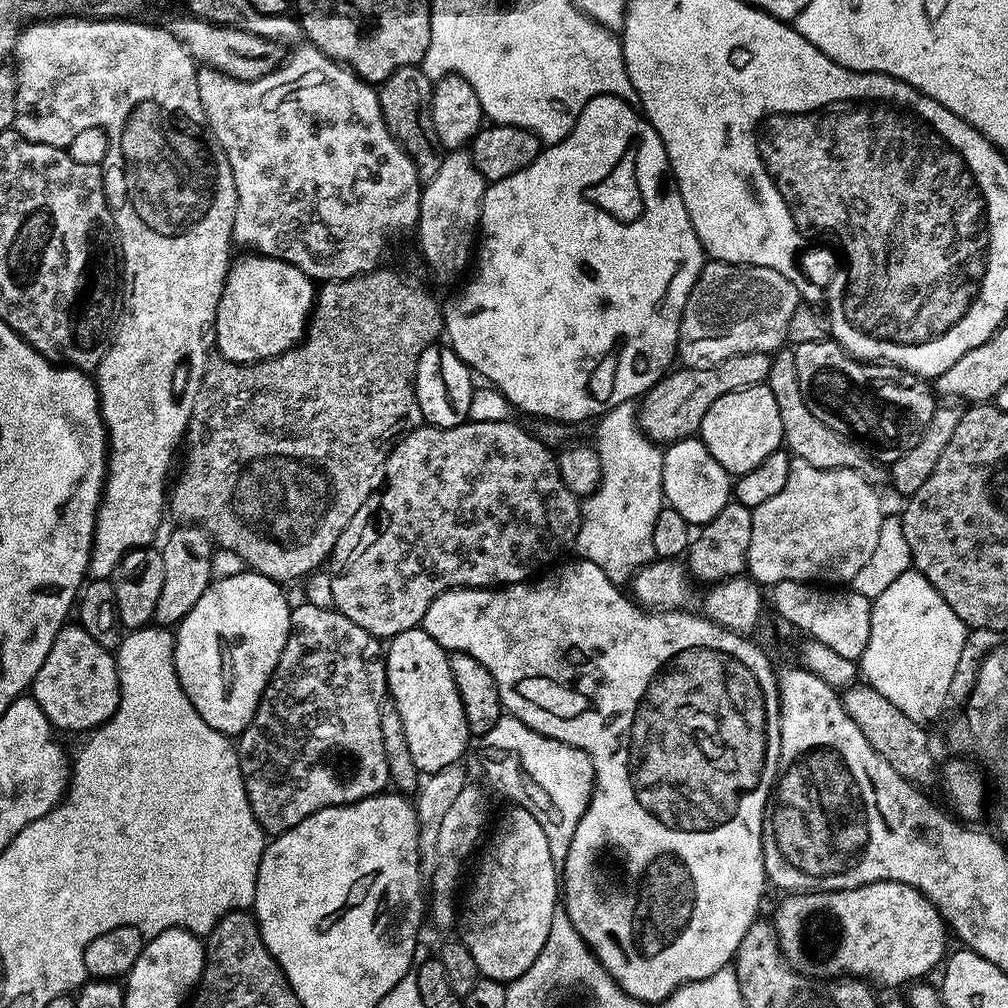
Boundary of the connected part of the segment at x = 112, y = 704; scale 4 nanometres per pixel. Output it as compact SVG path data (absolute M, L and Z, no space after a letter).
M69 623L58 638L54 638L54 646L50 646L50 654L46 654L46 662L42 662L42 670L38 670L30 694L38 706L42 706L53 729L61 733L91 733L112 719L120 701L115 655L94 642L79 623Z

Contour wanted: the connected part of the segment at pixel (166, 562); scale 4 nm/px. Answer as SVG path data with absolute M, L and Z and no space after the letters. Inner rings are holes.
M180 524L165 538L160 548L162 554L162 595L158 598L155 623L160 626L175 626L180 623L190 610L194 610L194 602L202 598L208 585L212 583L212 554L214 541L205 528L197 528L195 524Z

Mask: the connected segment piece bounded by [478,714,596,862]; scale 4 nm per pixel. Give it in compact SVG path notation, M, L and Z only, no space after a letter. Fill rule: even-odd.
M502 714L486 734L479 737L480 764L484 772L492 776L492 784L504 796L512 799L511 803L523 806L538 818L538 826L546 833L550 842L550 854L558 862L563 861L564 856L570 850L570 844L574 838L574 830L578 830L578 822L582 822L582 814L586 814L588 803L592 801L596 772L592 769L592 757L580 748L570 746L566 742L558 742L549 736L530 730L524 720Z

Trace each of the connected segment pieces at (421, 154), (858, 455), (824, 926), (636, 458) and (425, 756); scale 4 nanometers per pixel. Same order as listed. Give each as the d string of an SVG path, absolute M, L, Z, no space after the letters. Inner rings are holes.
M406 66L402 70L394 70L394 74L390 74L390 78L386 78L378 88L382 118L390 134L404 147L406 154L414 162L421 181L424 182L438 174L442 159L438 134L434 134L434 118L430 118L433 87L433 81L428 79L423 67Z
M785 346L772 356L766 383L770 394L774 394L778 415L782 417L784 444L795 459L810 462L810 466L819 468L852 468L862 473L872 484L883 485L883 480L885 483L885 469L868 455L868 451L861 444L855 444L853 440L848 440L842 434L830 430L826 422L810 414L810 409L806 407L806 398L802 398L802 390L798 386L798 365L794 362L794 351L791 347Z
M883 880L837 892L793 892L783 899L774 915L776 937L785 960L803 976L863 978L873 985L885 984L892 988L895 984L923 981L927 972L941 967L949 951L950 932L940 912L918 889L902 882Z
M635 403L614 406L599 417L597 424L594 447L602 462L602 478L594 495L583 497L574 552L579 559L594 562L612 584L624 586L639 568L657 559L654 522L666 504L662 486L664 453L661 445L641 430Z
M423 627L411 628L402 634L391 637L390 643L386 648L386 692L387 695L396 703L398 714L402 714L402 730L406 734L406 746L410 746L410 758L414 758L414 766L418 766L421 774L437 772L442 770L442 766L450 766L461 759L460 755L468 748L470 733L466 726L466 714L462 710L462 698L458 694L458 686L454 686L454 674L450 674L450 662L448 661L449 653L430 634L425 632Z

